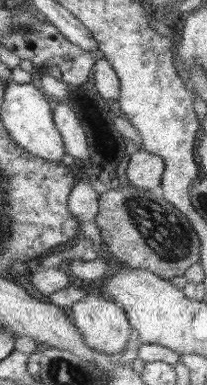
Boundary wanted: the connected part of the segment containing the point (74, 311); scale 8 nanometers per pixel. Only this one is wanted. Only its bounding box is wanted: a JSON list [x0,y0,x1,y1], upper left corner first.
[67,294,133,358]

